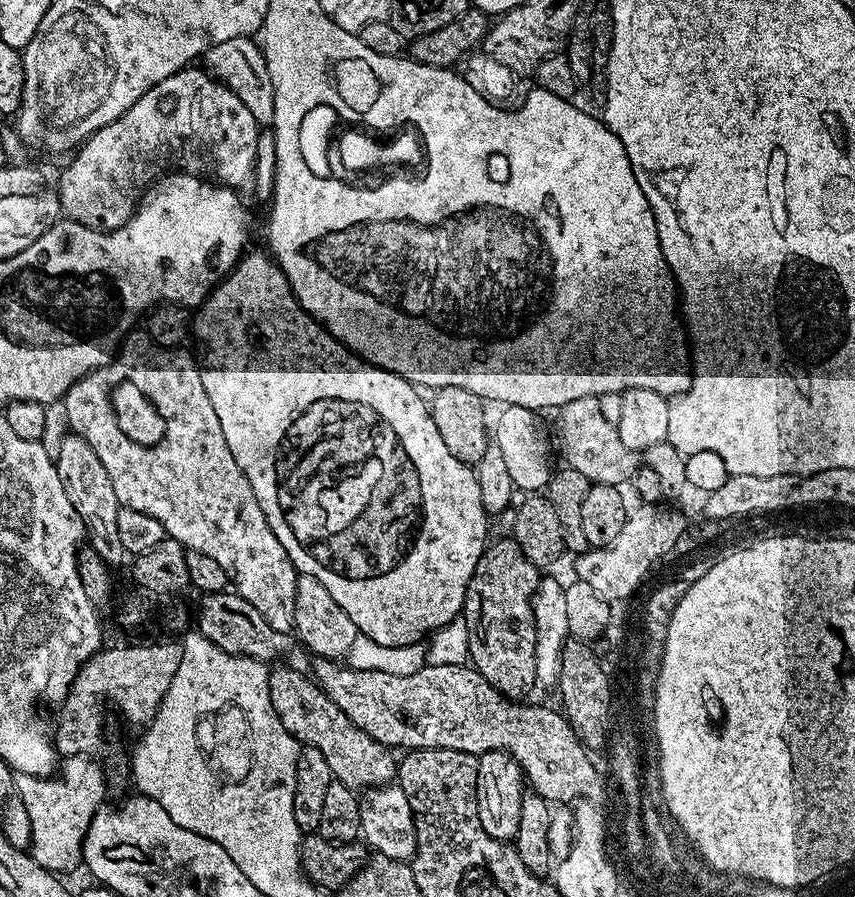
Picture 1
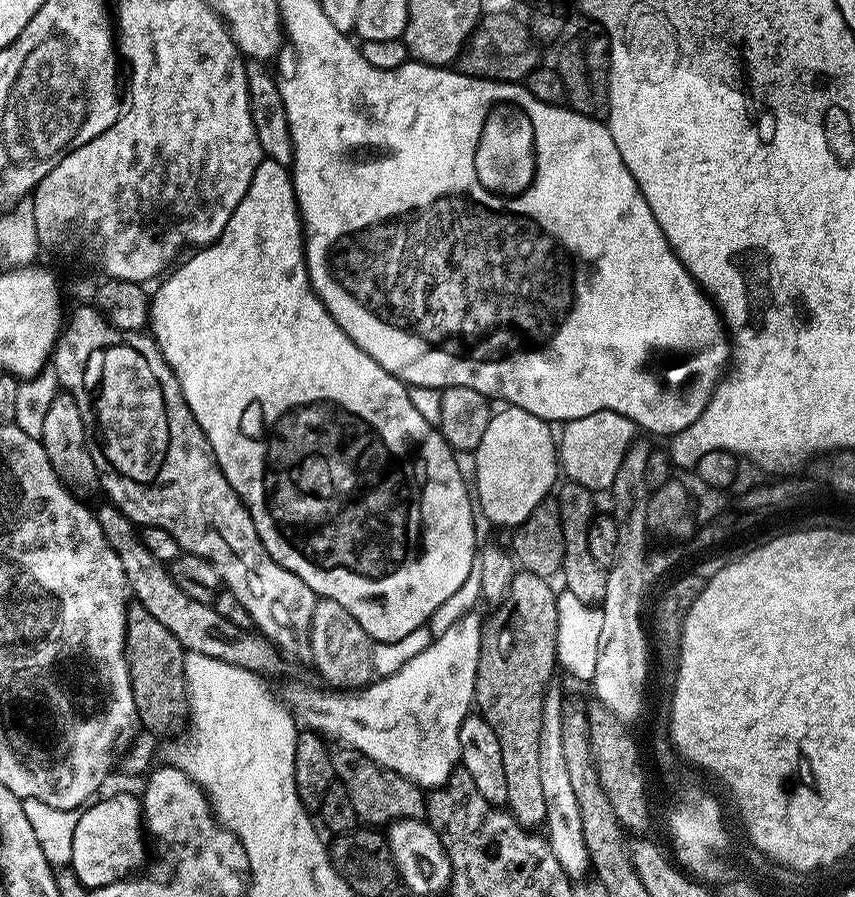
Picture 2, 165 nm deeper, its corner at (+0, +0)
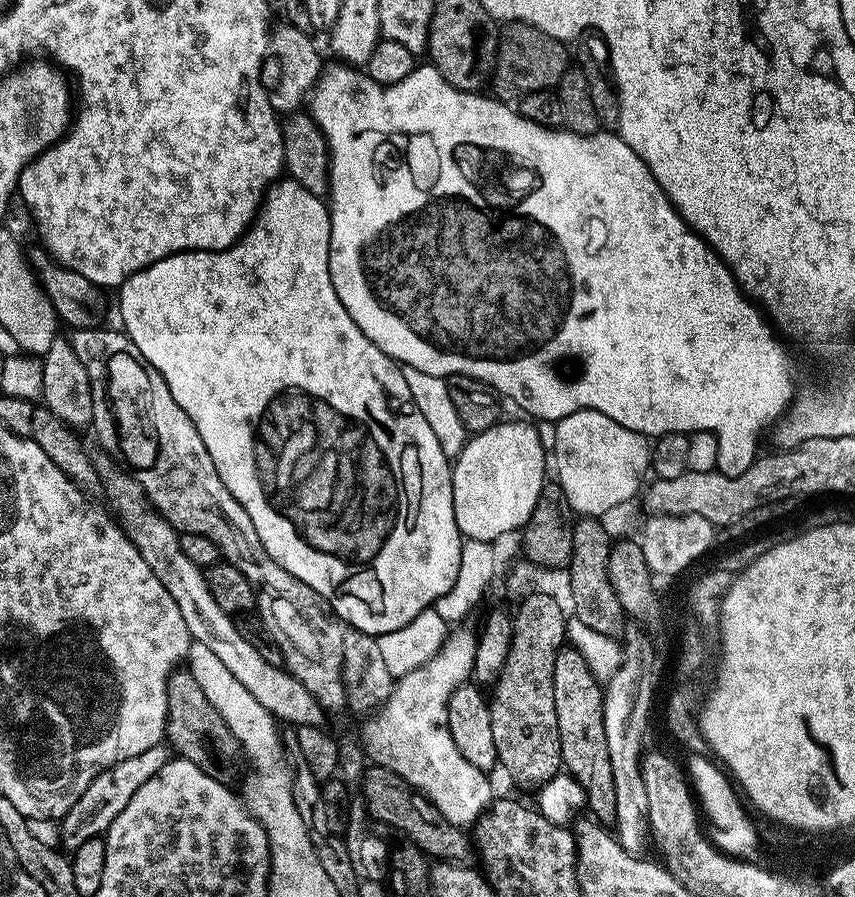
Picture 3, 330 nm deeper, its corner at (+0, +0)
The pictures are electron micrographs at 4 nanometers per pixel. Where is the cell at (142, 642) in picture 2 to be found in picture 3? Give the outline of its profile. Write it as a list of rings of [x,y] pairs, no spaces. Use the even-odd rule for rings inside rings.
[[[177,670],[168,679],[166,740],[179,759],[194,762],[194,766],[210,774],[210,778],[227,785],[241,779],[242,749],[238,738],[234,738],[219,710],[210,706],[210,698],[206,698],[202,686],[198,686],[198,678],[187,670]]]

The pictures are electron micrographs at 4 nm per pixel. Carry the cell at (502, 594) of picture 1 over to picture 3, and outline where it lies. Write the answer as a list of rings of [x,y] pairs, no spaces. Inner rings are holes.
[[[529,595],[524,601],[520,610],[515,611],[513,621],[512,641],[510,642],[509,656],[506,658],[505,665],[502,666],[501,674],[494,683],[494,687],[490,692],[490,703],[488,709],[490,710],[490,726],[494,730],[494,750],[496,751],[496,758],[499,767],[505,768],[518,783],[524,788],[532,788],[532,790],[539,789],[541,785],[547,783],[548,780],[557,776],[561,771],[562,761],[560,759],[560,739],[558,738],[558,710],[554,710],[554,662],[558,662],[558,654],[561,648],[566,644],[566,615],[564,616],[564,608],[556,600],[547,600],[544,596]]]

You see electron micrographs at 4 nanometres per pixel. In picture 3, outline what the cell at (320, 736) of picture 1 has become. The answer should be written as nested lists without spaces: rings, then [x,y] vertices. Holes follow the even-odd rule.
[[[372,766],[365,771],[362,777],[362,789],[366,812],[369,817],[381,820],[392,828],[397,828],[407,839],[412,840],[429,857],[437,861],[464,862],[470,856],[470,840],[463,836],[457,825],[450,823],[439,810],[428,803],[427,796],[417,794],[399,776],[388,768]]]

